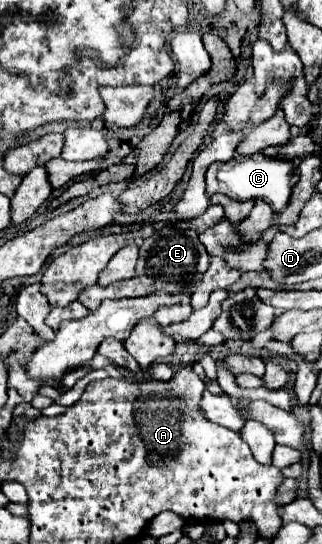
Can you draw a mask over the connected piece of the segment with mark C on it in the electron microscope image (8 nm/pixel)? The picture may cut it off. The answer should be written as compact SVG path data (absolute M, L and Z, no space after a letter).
M258 152L252 156L236 156L222 164L220 162L212 164L206 172L206 188L208 188L208 194L220 192L238 202L264 200L272 206L274 212L282 212L282 208L286 208L286 204L290 202L294 174L296 174L296 162L268 158L262 152Z

